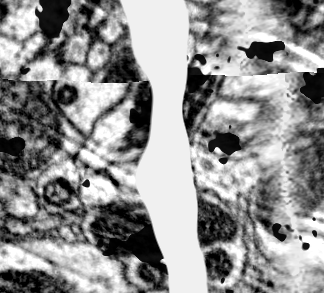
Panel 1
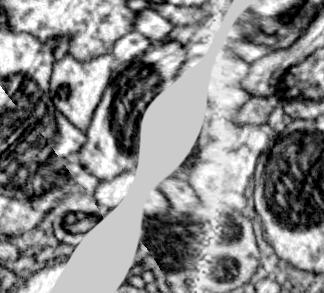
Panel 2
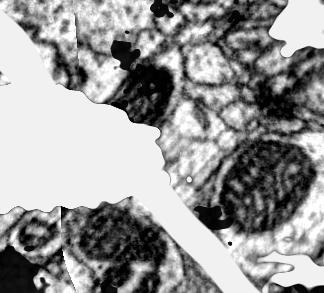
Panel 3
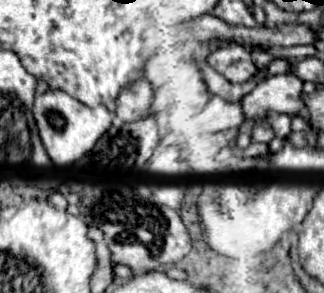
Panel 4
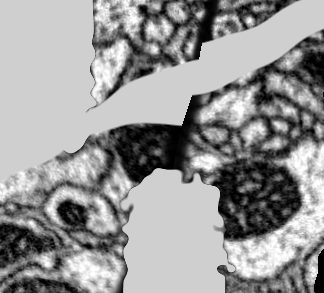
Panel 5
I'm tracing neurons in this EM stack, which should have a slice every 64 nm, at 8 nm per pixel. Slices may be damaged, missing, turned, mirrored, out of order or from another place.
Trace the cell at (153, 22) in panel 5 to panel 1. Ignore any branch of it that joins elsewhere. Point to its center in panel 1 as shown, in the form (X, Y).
(101, 54)

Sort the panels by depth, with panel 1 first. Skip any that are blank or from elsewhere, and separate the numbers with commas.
1, 2, 3, 4, 5

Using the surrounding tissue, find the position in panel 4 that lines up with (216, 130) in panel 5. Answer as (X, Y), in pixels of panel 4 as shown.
(211, 135)

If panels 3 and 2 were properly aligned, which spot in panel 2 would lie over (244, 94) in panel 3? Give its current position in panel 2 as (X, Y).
(267, 85)

